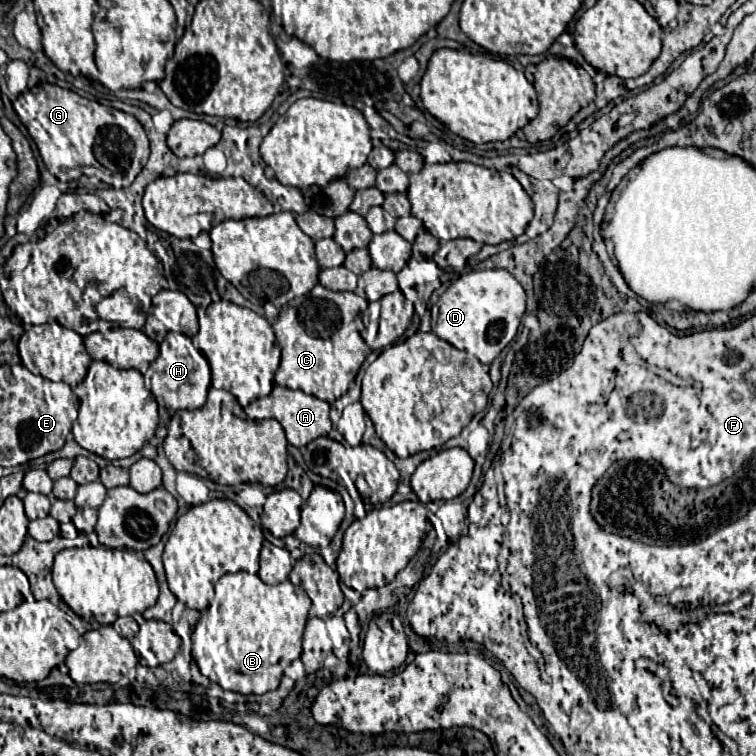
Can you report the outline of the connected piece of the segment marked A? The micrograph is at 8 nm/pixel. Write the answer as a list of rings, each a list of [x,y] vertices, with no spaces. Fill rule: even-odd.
[[[274,386],[272,394],[268,394],[266,398],[272,398],[272,402],[268,402],[268,400],[256,400],[248,408],[244,408],[246,414],[248,414],[248,418],[252,418],[252,420],[264,420],[264,418],[278,420],[282,424],[284,432],[286,432],[288,442],[292,446],[296,446],[296,448],[306,446],[314,438],[326,436],[332,430],[332,424],[330,424],[330,418],[328,418],[330,406],[328,406],[328,402],[318,400],[316,396],[304,394],[302,390],[290,390],[290,388]]]

